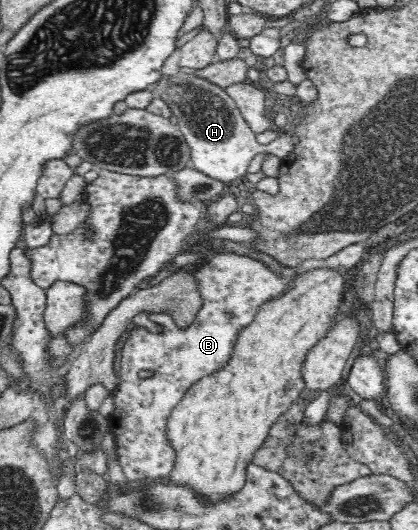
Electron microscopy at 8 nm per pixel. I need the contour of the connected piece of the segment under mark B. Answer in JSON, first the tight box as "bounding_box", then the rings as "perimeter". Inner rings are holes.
{"bounding_box":[107,254,290,483],"perimeter":[[[235,254],[214,256],[194,275],[198,277],[198,289],[202,293],[203,300],[202,308],[196,314],[194,323],[188,328],[179,328],[169,314],[150,314],[150,321],[162,327],[162,330],[150,332],[148,328],[134,328],[128,334],[130,336],[126,338],[122,348],[120,379],[114,392],[115,407],[107,417],[107,422],[109,423],[108,432],[112,433],[115,438],[114,445],[120,467],[130,480],[146,480],[147,483],[168,478],[169,472],[175,466],[176,451],[166,435],[165,424],[173,408],[180,402],[184,392],[192,386],[192,382],[217,371],[230,360],[238,334],[242,332],[242,328],[246,328],[254,321],[258,307],[262,306],[265,300],[281,295],[281,292],[285,291],[290,284],[290,282],[285,283],[279,279],[260,262]],[[142,370],[149,370],[152,375],[140,378],[138,374]]]}

